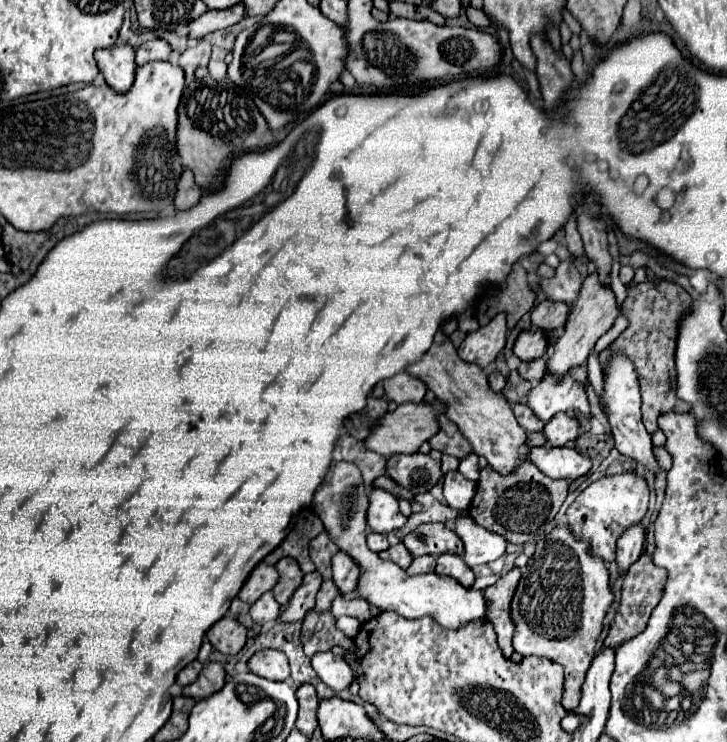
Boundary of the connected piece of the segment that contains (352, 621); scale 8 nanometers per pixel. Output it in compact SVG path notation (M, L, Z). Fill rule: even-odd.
M342 616L337 619L336 627L342 630L348 637L354 638L360 630L361 623L356 618Z

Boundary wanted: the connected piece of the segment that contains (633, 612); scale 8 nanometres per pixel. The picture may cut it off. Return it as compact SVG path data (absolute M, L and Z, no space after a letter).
M648 551L642 553L642 557L626 571L626 579L624 579L624 587L622 587L622 601L620 601L620 609L616 619L610 625L610 633L604 641L604 645L616 647L628 639L632 639L634 635L638 635L650 618L650 615L656 605L659 603L666 583L666 571L658 569L658 565L654 565L652 557L648 555Z

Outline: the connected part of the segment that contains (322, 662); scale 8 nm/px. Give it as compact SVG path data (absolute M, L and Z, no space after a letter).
M330 651L326 653L316 653L312 657L312 667L316 671L316 675L330 687L334 689L336 693L338 691L344 691L350 687L354 675L348 667L348 663L340 657L340 655L334 655Z

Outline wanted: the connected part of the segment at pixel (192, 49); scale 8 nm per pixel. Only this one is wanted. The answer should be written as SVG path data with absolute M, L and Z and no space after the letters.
M196 41L196 43L192 43L192 45L180 55L178 65L182 67L186 79L192 81L196 69L208 67L208 61L210 61L210 43L208 43L208 41Z

